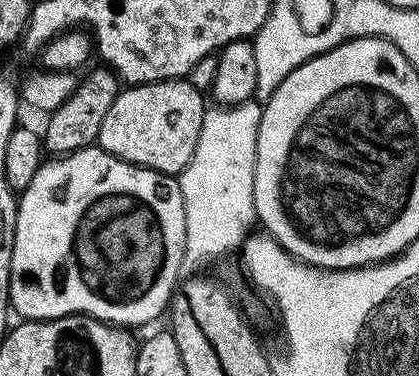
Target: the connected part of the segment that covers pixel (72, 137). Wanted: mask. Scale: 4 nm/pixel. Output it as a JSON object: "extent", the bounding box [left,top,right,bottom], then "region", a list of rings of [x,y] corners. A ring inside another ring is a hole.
{"extent":[44,65,120,156],"region":[[[98,65],[95,71],[87,70],[78,79],[78,87],[55,111],[49,112],[44,130],[44,147],[51,156],[71,155],[85,147],[97,144],[100,125],[104,125],[104,116],[112,109],[120,90],[120,80],[109,67]],[[86,75],[86,76],[85,76]]]}

